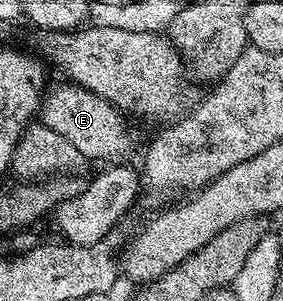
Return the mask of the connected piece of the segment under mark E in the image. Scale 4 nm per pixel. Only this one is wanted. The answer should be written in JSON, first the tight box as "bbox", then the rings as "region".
{"bbox":[38,81,128,161],"region":[[[60,81],[57,87],[47,88],[46,94],[43,96],[42,102],[38,107],[39,122],[45,123],[50,129],[54,129],[54,133],[58,133],[61,137],[66,137],[66,141],[70,141],[70,145],[74,145],[74,149],[78,149],[78,153],[84,155],[85,160],[92,159],[112,159],[108,161],[120,161],[124,154],[128,151],[128,135],[124,132],[124,119],[120,108],[108,103],[102,97],[98,97],[98,93],[90,93],[90,89],[79,87],[77,83],[71,81]]]}

